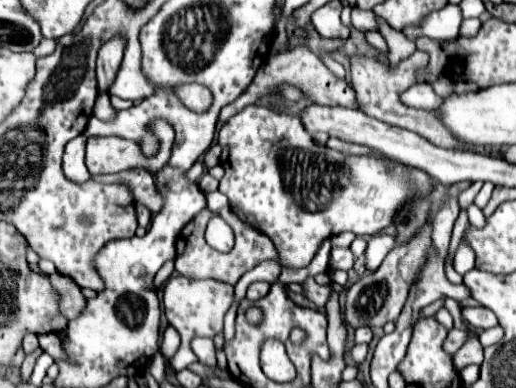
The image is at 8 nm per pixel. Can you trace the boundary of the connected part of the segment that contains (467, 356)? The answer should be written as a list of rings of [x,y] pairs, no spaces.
[[[468,337],[466,343],[458,349],[458,353],[452,357],[454,359],[454,367],[458,367],[458,371],[462,371],[464,367],[476,363],[482,363],[482,345],[478,341],[478,337]]]

